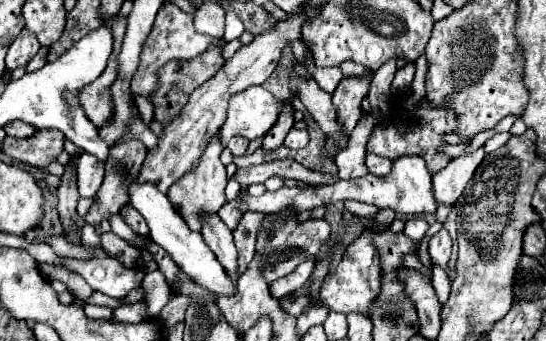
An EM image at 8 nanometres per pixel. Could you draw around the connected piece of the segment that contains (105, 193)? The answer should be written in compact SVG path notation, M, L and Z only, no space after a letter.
M105 165L107 173L105 173L105 181L101 185L101 189L97 191L93 205L89 207L89 213L85 217L85 221L93 227L99 227L101 221L119 215L121 205L125 205L129 199L125 197L125 177L119 177L121 173L113 173L113 169L109 169L109 165Z

